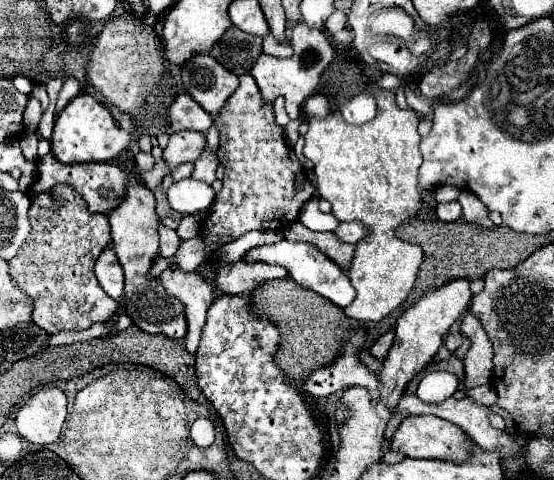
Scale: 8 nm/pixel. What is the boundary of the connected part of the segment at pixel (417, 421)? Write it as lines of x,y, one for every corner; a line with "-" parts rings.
409,415
407,419
401,421
397,427
393,439
389,441
389,449
403,453
405,457
415,457
415,459
449,459
449,461
463,461
469,457
467,445
471,439
453,423
433,417
433,415

